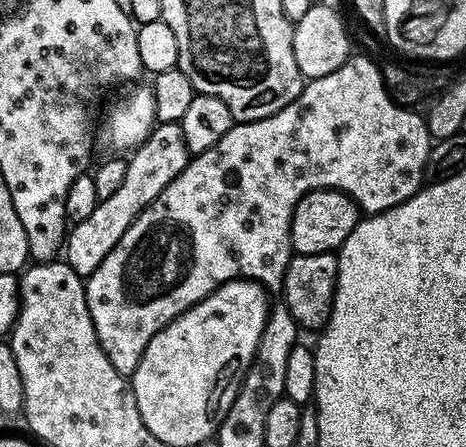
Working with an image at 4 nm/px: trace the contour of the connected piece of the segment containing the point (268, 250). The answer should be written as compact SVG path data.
M349 56L330 76L314 78L304 83L304 91L295 98L286 108L266 116L262 120L253 122L238 122L232 125L230 132L214 144L214 148L206 148L206 152L195 155L188 163L186 168L166 188L146 207L142 213L136 217L134 224L126 228L122 240L114 244L114 248L98 264L98 268L93 274L87 275L84 291L86 300L90 308L90 316L94 320L94 328L98 332L98 340L114 368L120 374L131 376L138 368L142 360L144 350L154 340L154 336L159 330L165 330L179 314L186 312L194 304L198 304L210 292L214 292L222 284L237 280L247 280L249 282L259 282L265 290L269 292L279 291L284 285L284 273L288 267L288 261L294 257L292 249L292 213L302 200L304 194L309 194L312 190L341 190L343 194L348 194L356 201L365 215L380 214L383 210L394 208L410 196L414 196L425 185L424 165L428 163L428 157L434 145L434 139L428 133L428 124L423 113L407 106L399 106L392 97L388 95L388 89L384 87L384 75L381 67L375 66L368 58L356 58Z

